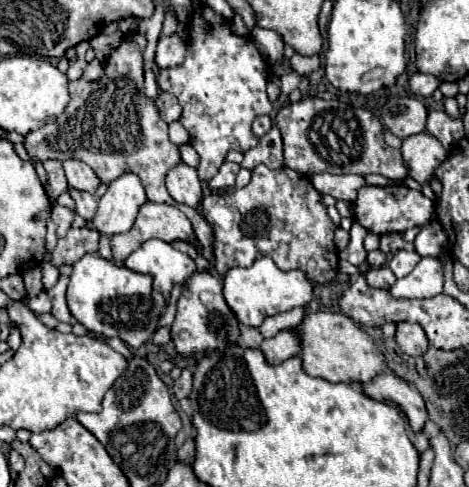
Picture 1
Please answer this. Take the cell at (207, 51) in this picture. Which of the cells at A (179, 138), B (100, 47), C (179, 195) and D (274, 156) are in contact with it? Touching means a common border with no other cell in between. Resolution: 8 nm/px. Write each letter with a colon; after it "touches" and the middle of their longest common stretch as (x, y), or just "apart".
A: touches (185, 130)
B: apart
C: touches (197, 175)
D: touches (253, 147)

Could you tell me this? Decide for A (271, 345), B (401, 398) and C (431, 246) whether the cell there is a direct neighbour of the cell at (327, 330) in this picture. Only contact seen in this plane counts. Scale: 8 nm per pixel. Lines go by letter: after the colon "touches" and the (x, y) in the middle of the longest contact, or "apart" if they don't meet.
A: touches (300, 340)
B: touches (373, 377)
C: apart

